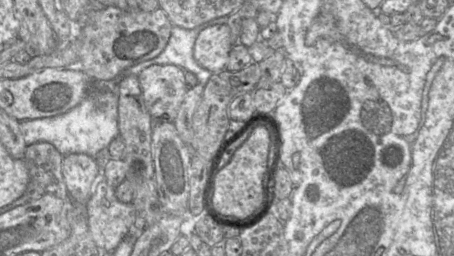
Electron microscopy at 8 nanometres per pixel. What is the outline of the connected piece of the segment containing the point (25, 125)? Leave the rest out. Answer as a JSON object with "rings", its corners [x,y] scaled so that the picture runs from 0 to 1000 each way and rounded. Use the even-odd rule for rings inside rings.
{"rings":[[[200,316],[200,340],[194,352],[189,375],[181,387],[181,395],[170,406],[165,418],[148,434],[145,441],[117,453],[117,457],[97,457],[97,461],[84,461],[84,465],[68,465],[68,469],[53,469],[42,473],[44,477],[44,512],[48,520],[48,531],[53,539],[57,570],[81,559],[81,555],[106,555],[115,563],[134,602],[137,609],[145,609],[150,602],[163,602],[163,598],[176,598],[176,602],[189,602],[200,613],[209,613],[220,645],[222,656],[222,688],[225,688],[225,645],[233,625],[242,617],[238,598],[238,570],[244,559],[244,551],[256,539],[262,527],[260,508],[260,371],[256,359],[258,340],[258,316]]]}

